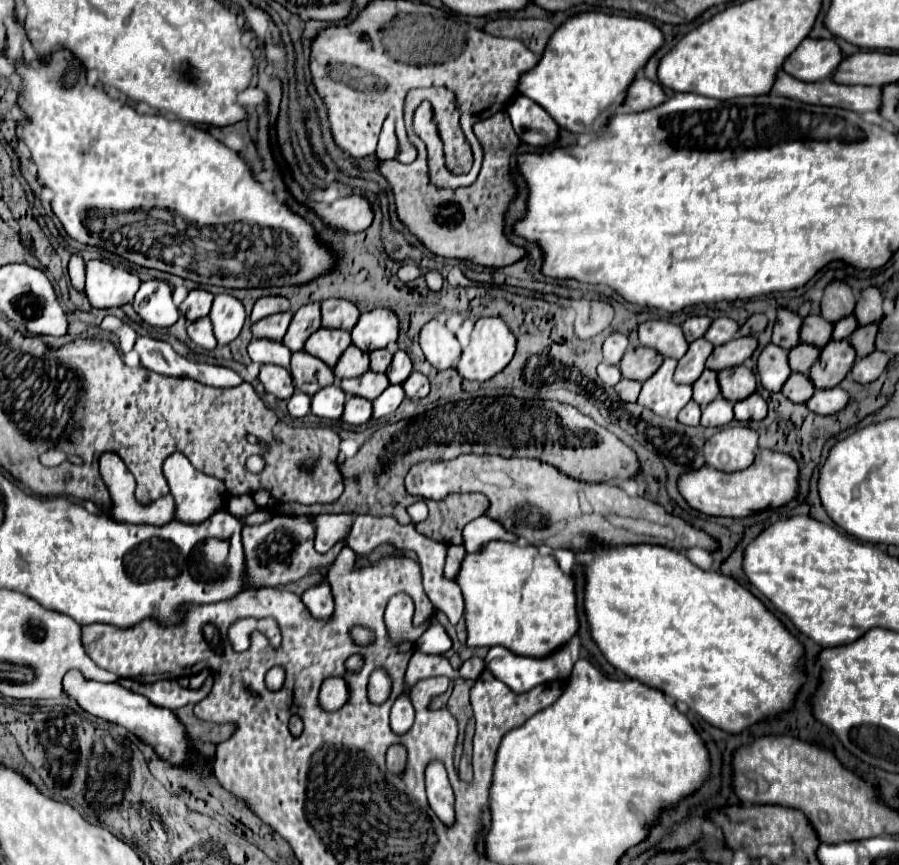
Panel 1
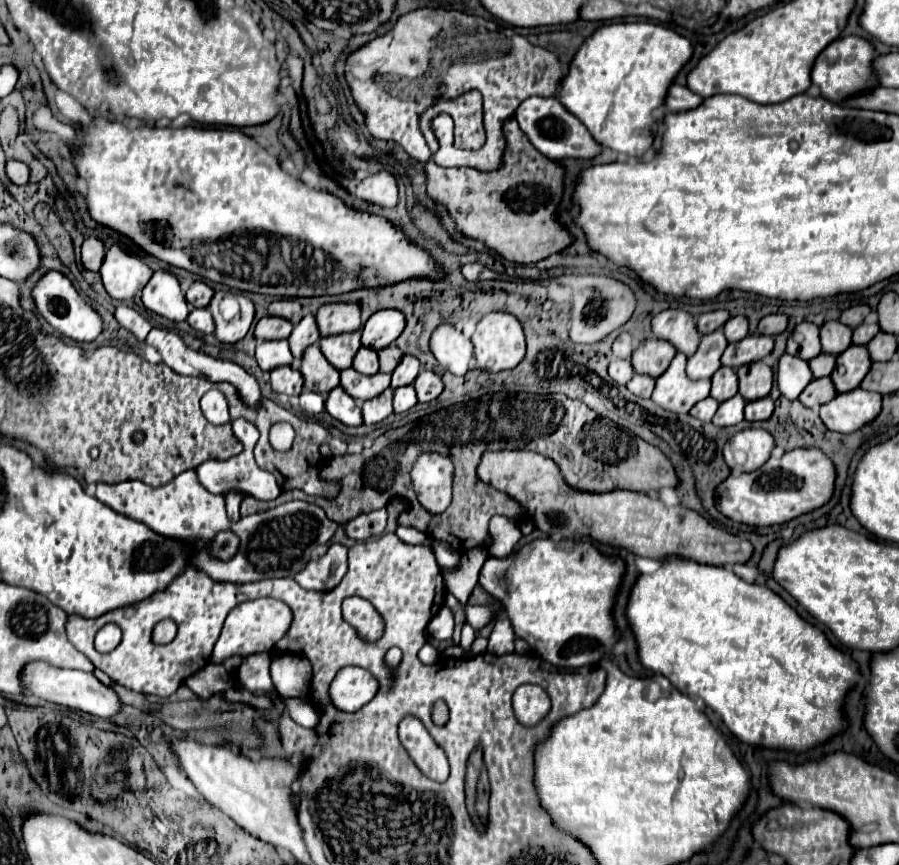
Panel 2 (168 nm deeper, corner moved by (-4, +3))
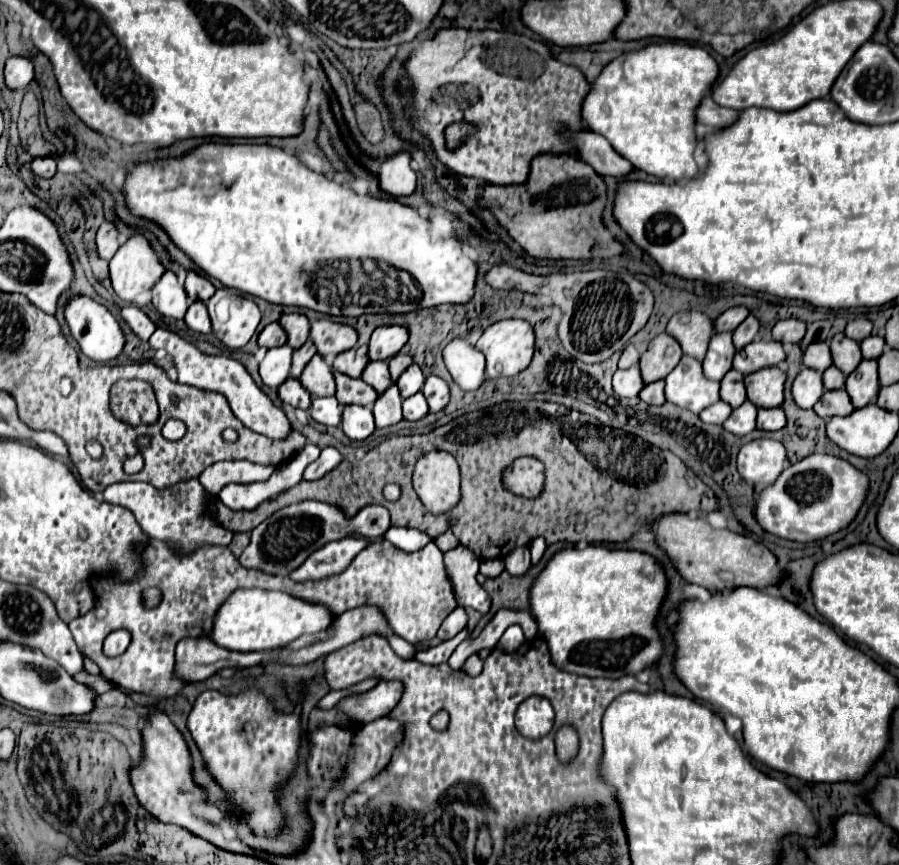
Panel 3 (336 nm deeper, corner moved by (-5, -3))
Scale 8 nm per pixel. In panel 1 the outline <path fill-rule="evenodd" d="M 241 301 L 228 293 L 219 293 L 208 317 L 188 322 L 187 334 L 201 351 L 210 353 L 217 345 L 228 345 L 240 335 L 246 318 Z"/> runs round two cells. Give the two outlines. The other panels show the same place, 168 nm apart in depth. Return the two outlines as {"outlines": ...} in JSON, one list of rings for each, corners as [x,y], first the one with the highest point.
{"outlines":[[[[219,293],[214,296],[208,316],[219,346],[228,345],[238,338],[246,318],[245,312],[241,301],[233,295]]],[[[209,316],[195,322],[188,322],[187,334],[189,334],[188,336],[191,341],[195,343],[201,351],[210,353],[218,345]]]]}

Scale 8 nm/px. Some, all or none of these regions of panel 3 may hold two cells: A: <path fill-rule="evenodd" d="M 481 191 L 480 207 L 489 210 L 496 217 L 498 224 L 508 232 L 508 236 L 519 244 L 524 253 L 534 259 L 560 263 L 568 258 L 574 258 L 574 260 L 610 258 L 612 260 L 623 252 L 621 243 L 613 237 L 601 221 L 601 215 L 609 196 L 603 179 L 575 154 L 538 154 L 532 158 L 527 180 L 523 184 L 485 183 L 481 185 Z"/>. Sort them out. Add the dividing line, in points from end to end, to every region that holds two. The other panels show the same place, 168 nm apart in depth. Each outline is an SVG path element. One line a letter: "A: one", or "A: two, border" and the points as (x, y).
A: one

